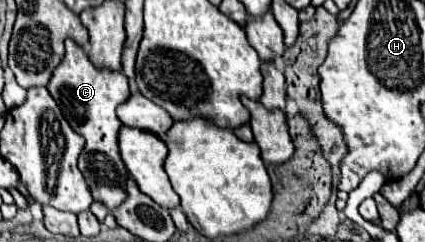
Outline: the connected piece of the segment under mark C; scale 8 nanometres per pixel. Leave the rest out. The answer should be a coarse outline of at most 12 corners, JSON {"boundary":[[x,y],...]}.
{"boundary":[[83,47],[47,85],[75,133],[93,201],[117,209],[129,171],[117,105],[131,95],[123,73],[97,69]]}

